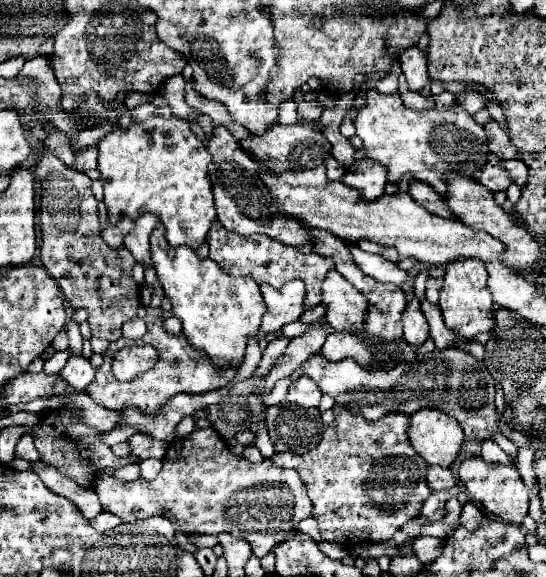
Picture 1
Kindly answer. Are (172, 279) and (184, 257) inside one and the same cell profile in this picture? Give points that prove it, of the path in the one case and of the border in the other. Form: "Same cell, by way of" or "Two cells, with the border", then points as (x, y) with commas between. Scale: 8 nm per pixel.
Same cell, by way of (181, 269)

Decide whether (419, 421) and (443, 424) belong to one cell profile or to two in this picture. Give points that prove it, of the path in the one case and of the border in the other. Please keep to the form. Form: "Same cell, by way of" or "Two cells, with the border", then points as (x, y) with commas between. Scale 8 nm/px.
Same cell, by way of (431, 423)

